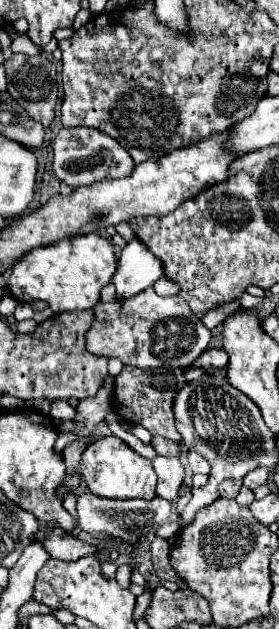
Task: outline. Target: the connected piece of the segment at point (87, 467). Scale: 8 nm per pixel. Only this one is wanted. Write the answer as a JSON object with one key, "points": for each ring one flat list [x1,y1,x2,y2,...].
{"points":[[104,436,96,440,90,448,82,452,80,460,82,468,82,480,86,482,88,490,96,496,102,498,112,498,112,500,152,500,156,496,156,472,152,468,152,460,142,458,136,454,124,440,116,436]]}

